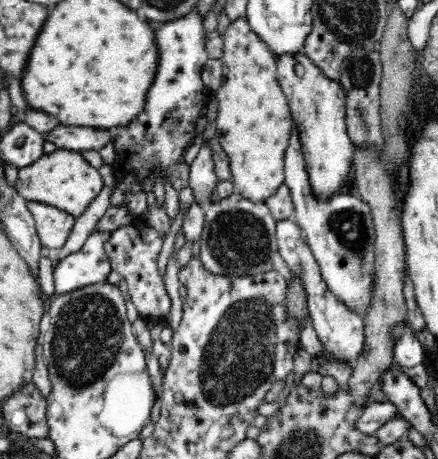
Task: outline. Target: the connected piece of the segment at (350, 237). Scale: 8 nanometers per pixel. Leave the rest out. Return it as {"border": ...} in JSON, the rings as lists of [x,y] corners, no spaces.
{"border":[[[295,126],[283,161],[285,183],[295,208],[293,219],[301,226],[328,287],[348,309],[362,314],[369,303],[374,268],[375,226],[370,207],[355,194],[334,196],[314,193]]]}

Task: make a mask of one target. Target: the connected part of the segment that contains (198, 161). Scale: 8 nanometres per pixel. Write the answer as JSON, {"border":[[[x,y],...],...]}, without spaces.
{"border":[[[203,140],[210,144],[203,143],[198,150],[198,155],[191,162],[189,168],[189,186],[192,188],[194,202],[210,204],[212,193],[218,177],[214,170],[214,159],[212,159],[212,144],[210,140]]]}

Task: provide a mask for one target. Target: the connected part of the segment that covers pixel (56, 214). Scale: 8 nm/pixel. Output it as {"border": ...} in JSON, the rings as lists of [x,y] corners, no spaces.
{"border":[[[27,201],[27,207],[34,217],[41,246],[48,249],[62,248],[76,217],[48,203]]]}

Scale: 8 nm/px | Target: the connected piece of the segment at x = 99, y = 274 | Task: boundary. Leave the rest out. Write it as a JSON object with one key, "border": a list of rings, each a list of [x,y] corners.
{"border":[[[92,231],[78,252],[53,263],[52,276],[57,294],[106,281],[112,268],[104,248],[104,231]]]}

